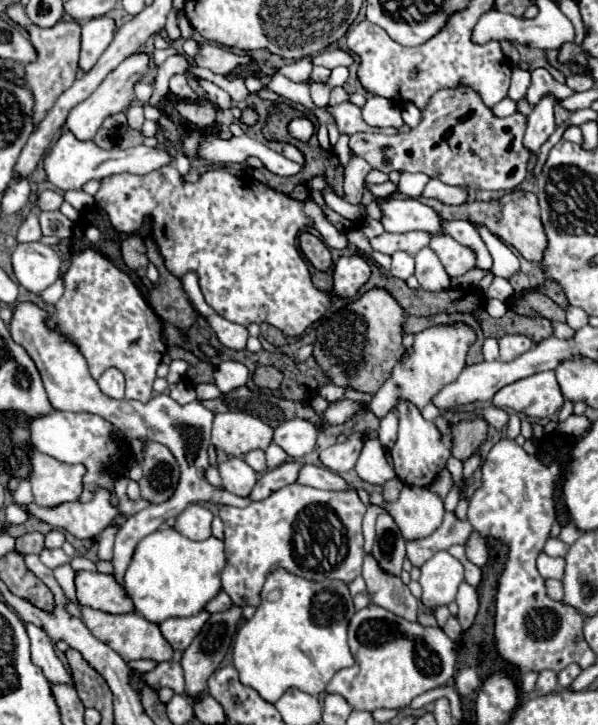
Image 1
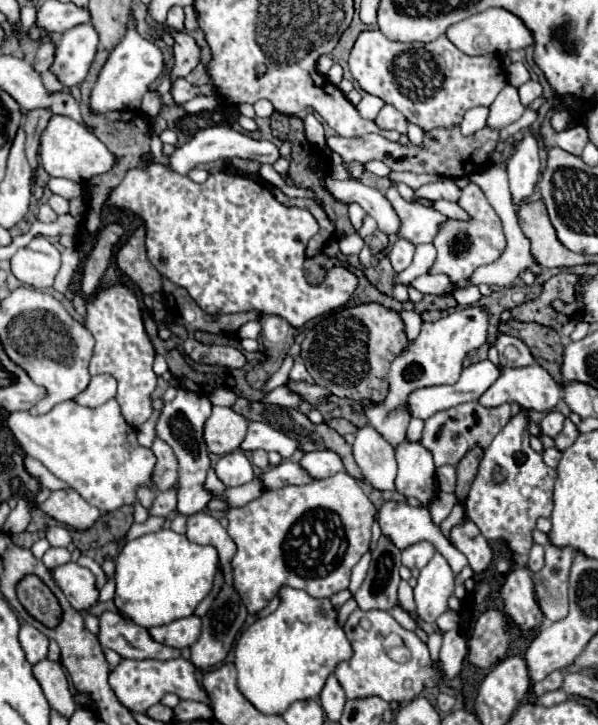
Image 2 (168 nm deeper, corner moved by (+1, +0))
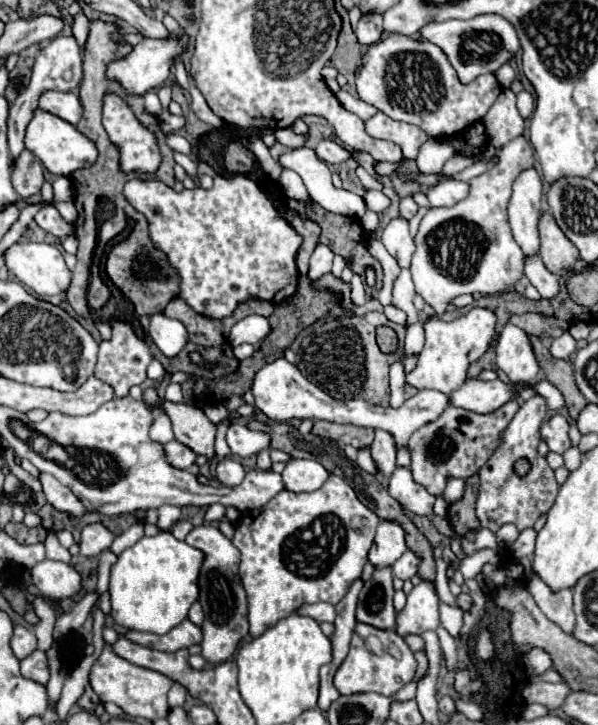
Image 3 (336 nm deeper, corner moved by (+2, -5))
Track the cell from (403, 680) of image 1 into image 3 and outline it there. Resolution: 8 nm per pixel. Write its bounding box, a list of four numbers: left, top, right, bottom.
[334,623,416,695]

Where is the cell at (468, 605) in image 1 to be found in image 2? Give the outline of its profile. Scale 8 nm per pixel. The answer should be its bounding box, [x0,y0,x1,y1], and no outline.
[379,502,469,574]

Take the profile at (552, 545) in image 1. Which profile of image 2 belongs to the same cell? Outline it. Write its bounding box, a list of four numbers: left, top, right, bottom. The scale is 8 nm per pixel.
[533,546,571,622]

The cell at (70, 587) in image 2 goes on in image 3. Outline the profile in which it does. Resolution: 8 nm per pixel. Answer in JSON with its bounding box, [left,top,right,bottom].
[32,559,82,599]

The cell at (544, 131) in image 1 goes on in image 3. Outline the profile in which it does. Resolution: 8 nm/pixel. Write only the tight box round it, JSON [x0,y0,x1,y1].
[508,167,542,255]

